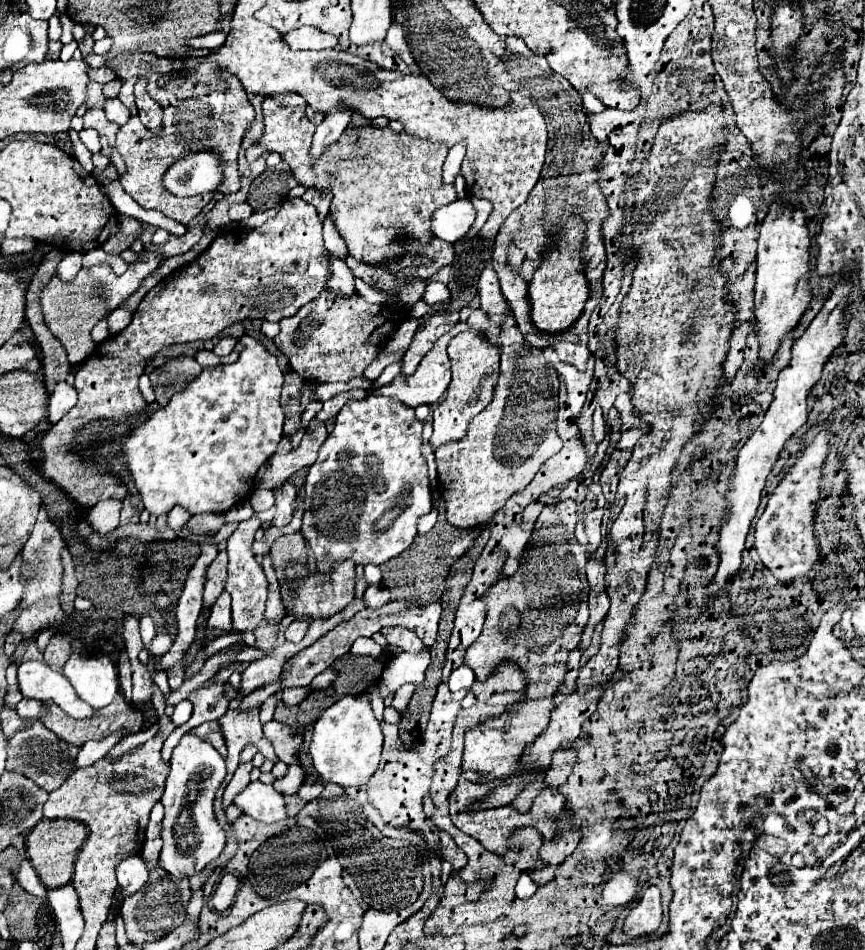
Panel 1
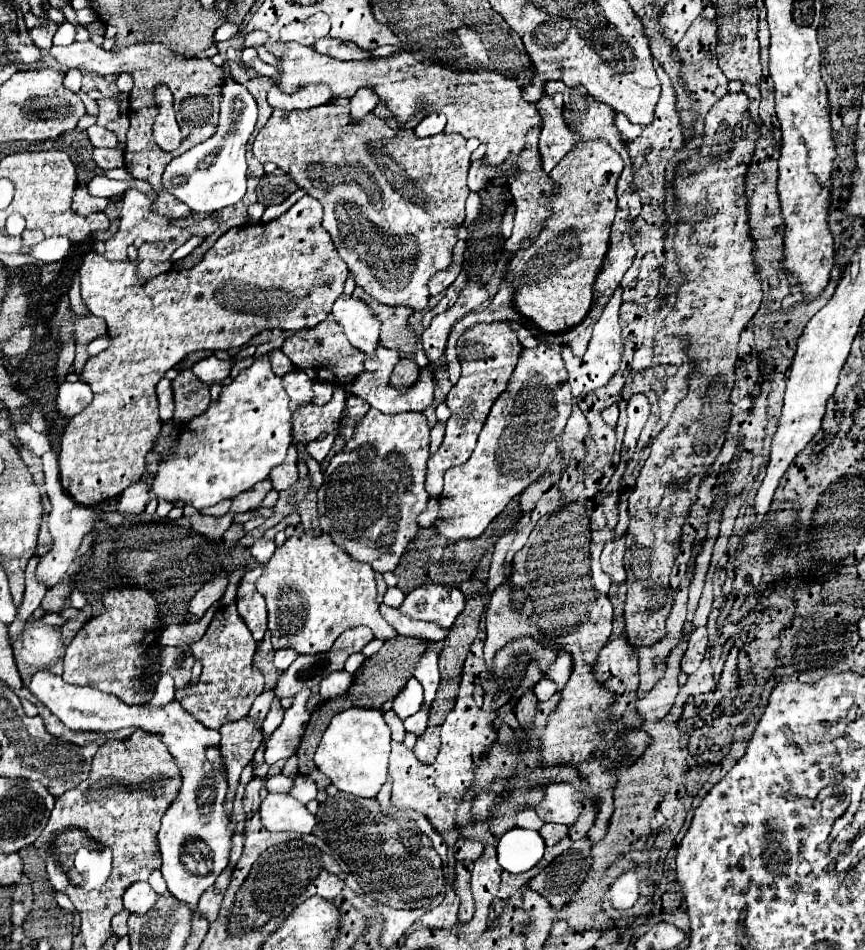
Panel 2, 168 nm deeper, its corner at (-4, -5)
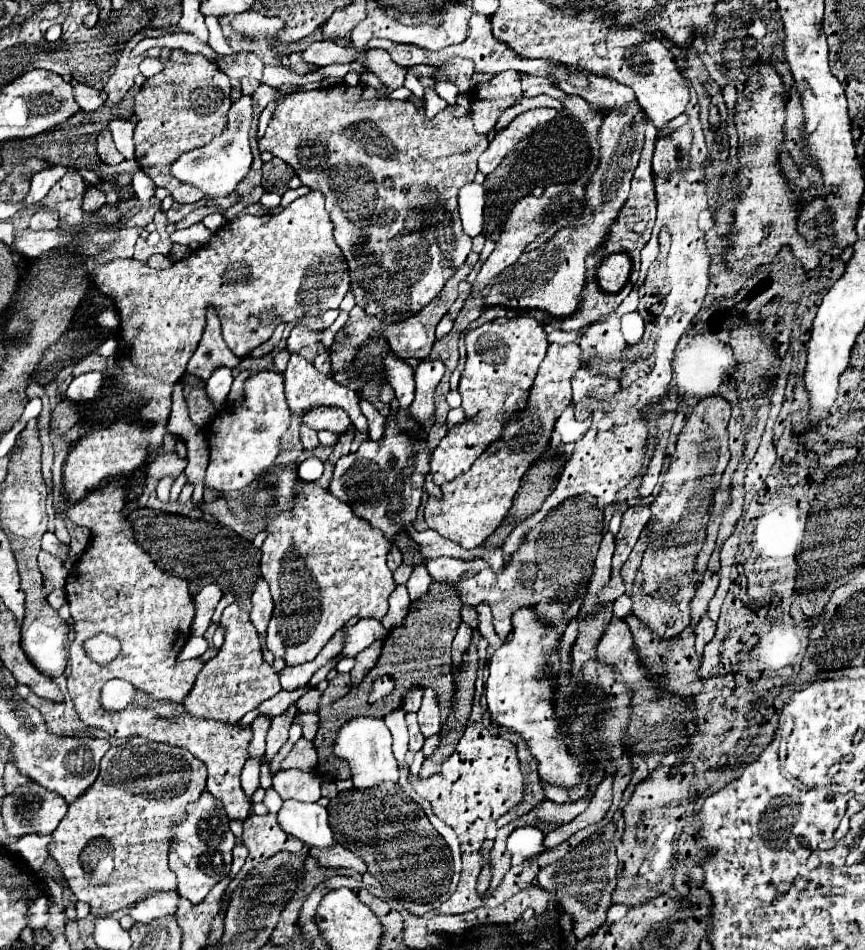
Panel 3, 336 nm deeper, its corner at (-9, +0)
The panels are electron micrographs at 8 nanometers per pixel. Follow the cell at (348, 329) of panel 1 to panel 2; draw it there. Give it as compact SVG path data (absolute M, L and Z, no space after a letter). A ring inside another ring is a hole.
M331 315L321 321L317 327L307 327L301 331L295 331L289 339L285 339L281 351L291 359L295 367L301 367L309 375L309 379L333 383L333 385L349 385L353 379L357 379L365 367L365 353L359 349L353 349L347 339L343 339L341 327L331 319Z

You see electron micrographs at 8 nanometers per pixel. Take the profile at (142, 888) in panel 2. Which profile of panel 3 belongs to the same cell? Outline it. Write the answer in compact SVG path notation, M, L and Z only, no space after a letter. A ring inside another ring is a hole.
M176 890L170 892L158 892L154 896L148 896L140 902L136 902L130 910L130 916L136 922L152 922L156 918L164 918L170 914L176 914L178 910L178 900L180 894Z

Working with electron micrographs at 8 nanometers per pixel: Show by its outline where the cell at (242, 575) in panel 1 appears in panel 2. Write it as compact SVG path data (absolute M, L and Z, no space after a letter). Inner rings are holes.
M255 567L249 573L245 573L245 577L241 579L241 585L237 589L237 611L241 615L241 619L245 621L245 625L249 627L251 635L255 641L261 641L267 629L267 605L265 605L265 597L257 591L255 581L261 577L263 567Z

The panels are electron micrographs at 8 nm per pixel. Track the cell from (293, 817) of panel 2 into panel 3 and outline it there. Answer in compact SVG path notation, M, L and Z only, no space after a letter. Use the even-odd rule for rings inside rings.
M286 800L278 812L278 822L286 834L302 840L308 846L320 850L336 846L334 832L328 824L328 812L320 804Z

